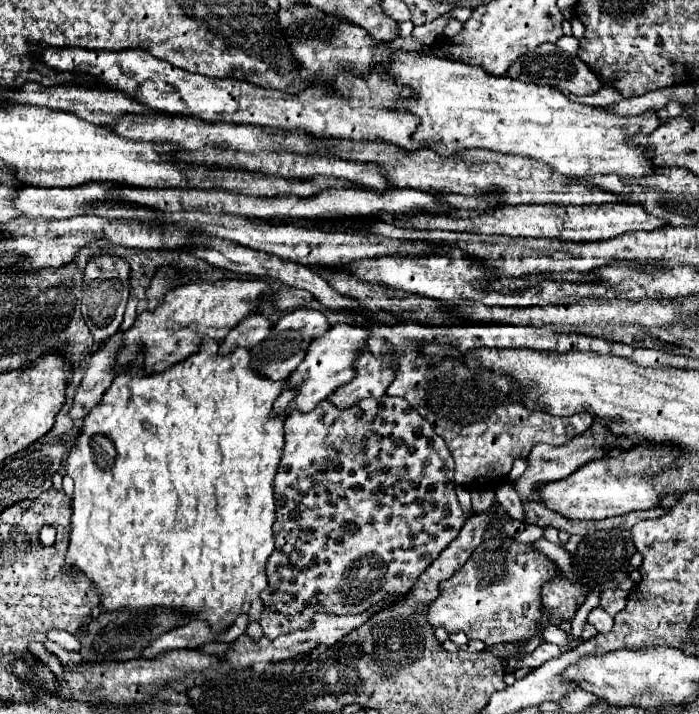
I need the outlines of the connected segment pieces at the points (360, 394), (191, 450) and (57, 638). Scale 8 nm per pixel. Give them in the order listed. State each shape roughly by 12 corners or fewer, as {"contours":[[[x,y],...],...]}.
{"contours":[[[365,350],[357,376],[329,396],[349,408],[369,396],[381,398],[395,378],[387,358]],[[143,348],[83,418],[65,572],[259,620],[287,378]],[[52,629],[47,638],[68,652],[79,652],[79,640],[65,630]]]}

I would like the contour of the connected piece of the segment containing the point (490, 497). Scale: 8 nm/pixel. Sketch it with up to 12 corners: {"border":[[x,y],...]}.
{"border":[[471,488],[471,506],[479,514],[495,500],[491,488]]}

